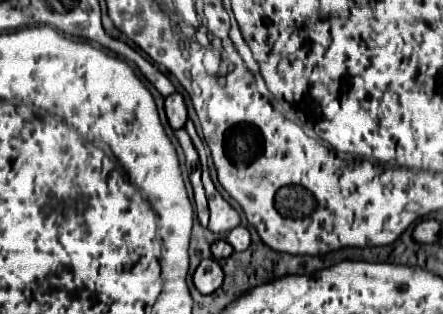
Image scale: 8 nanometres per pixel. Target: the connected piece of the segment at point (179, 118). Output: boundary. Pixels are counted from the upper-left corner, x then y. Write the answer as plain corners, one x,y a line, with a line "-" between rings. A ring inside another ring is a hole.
173,92
171,96
165,98
165,112
167,112
167,120
169,120
173,130
179,130
179,128
185,126
185,122
187,122
187,108
185,108
183,96
179,92

